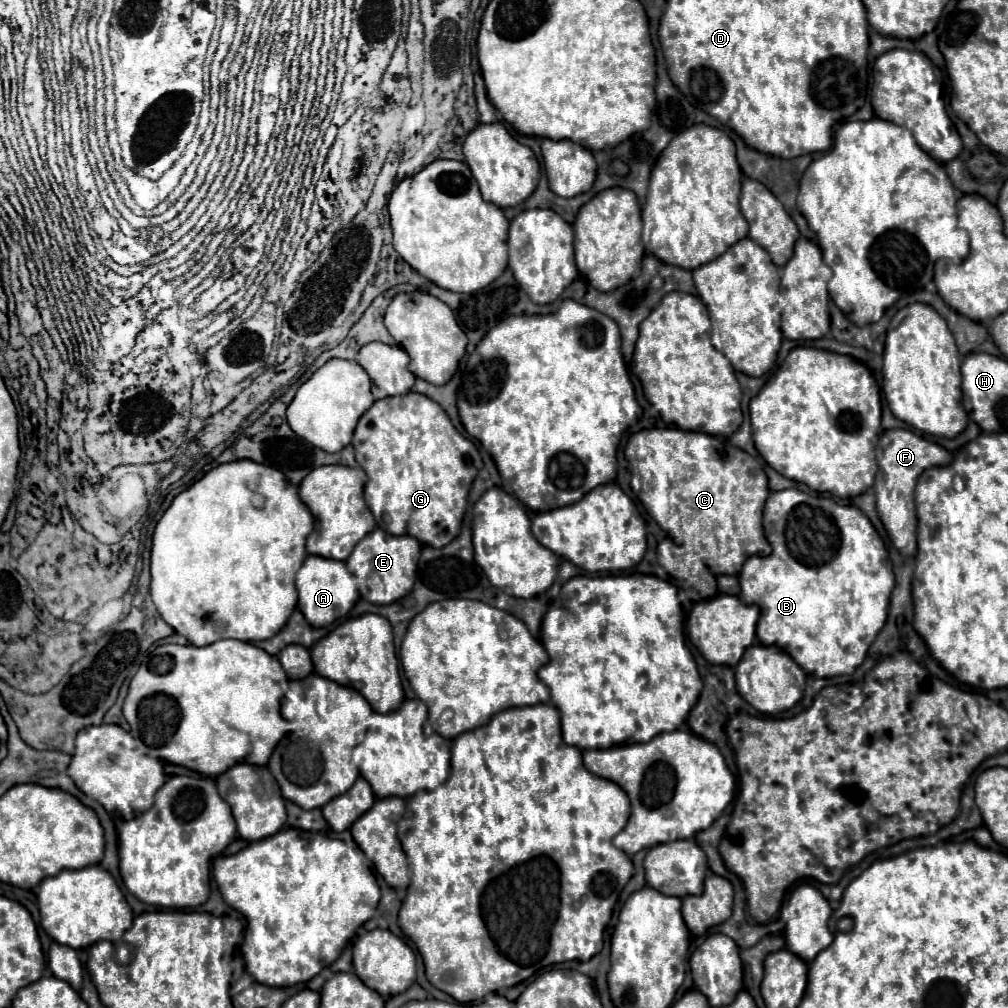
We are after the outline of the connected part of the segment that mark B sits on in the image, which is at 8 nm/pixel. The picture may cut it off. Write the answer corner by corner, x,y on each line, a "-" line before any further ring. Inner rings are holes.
801,490
771,492
763,510
763,526
773,552
765,560
747,560
739,574
739,598
761,608
759,642
789,652
807,674
817,678
853,674
887,620
889,596
895,584
881,536
859,508
835,504
831,498
827,506
825,496
809,496

